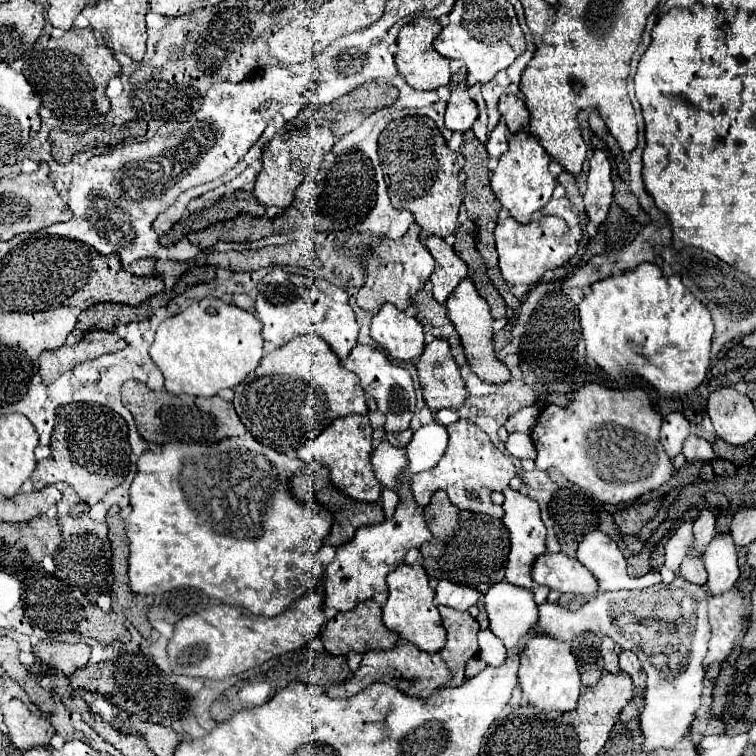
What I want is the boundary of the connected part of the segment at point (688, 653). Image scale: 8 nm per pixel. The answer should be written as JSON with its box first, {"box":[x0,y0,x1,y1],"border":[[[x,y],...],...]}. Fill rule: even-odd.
{"box":[525,578,711,752],"border":[[[675,578],[669,584],[647,588],[645,594],[649,594],[651,602],[657,600],[657,604],[669,606],[669,610],[633,610],[633,590],[601,592],[577,612],[545,602],[539,606],[537,626],[525,634],[525,640],[529,640],[533,634],[545,634],[561,642],[573,642],[579,634],[593,632],[595,636],[609,636],[619,652],[633,652],[647,672],[641,730],[645,738],[643,748],[651,752],[659,746],[675,746],[689,732],[695,720],[703,688],[703,658],[707,654],[711,626],[707,614],[707,592],[701,586]]]}

